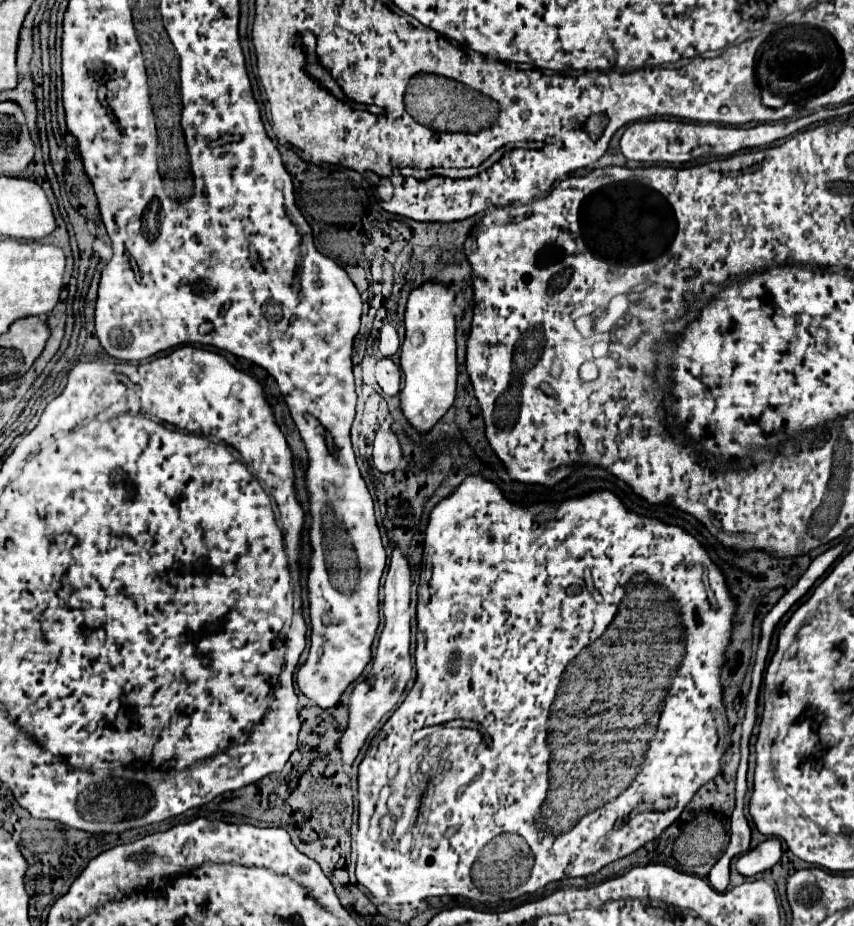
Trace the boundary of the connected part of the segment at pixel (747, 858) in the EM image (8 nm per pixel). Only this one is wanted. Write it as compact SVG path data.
M770 838L762 844L758 844L756 848L752 848L750 852L742 854L736 860L736 870L742 876L754 876L758 872L764 872L768 868L772 868L782 856L782 846L778 838Z

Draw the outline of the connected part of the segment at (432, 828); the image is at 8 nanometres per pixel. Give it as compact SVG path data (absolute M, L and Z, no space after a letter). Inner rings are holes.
M468 476L456 492L444 498L430 514L420 572L420 586L424 584L428 586L430 600L424 604L420 592L418 644L414 652L418 678L406 700L386 724L406 724L404 732L442 724L442 732L438 732L438 760L422 756L414 760L418 770L404 770L412 776L404 782L398 802L398 808L404 812L404 824L396 830L396 824L392 822L392 836L380 836L380 842L368 838L378 790L360 790L356 878L378 900L387 904L408 904L432 896L464 896L482 902L482 892L472 884L470 868L480 868L480 872L504 868L504 864L508 864L508 852L516 848L516 844L504 844L504 836L512 836L512 832L520 832L516 836L524 836L524 840L532 844L532 850L528 848L528 852L532 852L536 860L530 878L524 882L524 868L512 864L512 868L504 868L504 884L492 884L492 880L488 880L488 884L484 884L484 894L500 894L510 900L510 892L520 884L522 896L562 878L596 874L606 864L624 858L658 838L682 814L698 788L720 772L724 748L718 748L720 734L714 716L722 708L720 668L726 660L724 654L730 642L736 602L708 552L682 528L628 512L608 490L566 500L546 514L536 512L534 506L524 508L508 502L502 492L482 476ZM638 576L646 576L648 582L664 586L668 598L676 602L676 612L680 614L684 628L686 654L668 688L656 734L648 744L646 760L634 782L616 800L582 818L570 832L560 836L548 834L534 826L534 818L546 796L550 764L546 722L560 676L586 644L592 644L604 634L626 594L626 584L634 582ZM704 576L708 578L710 588L700 580ZM452 720L472 724L450 726L448 722Z

